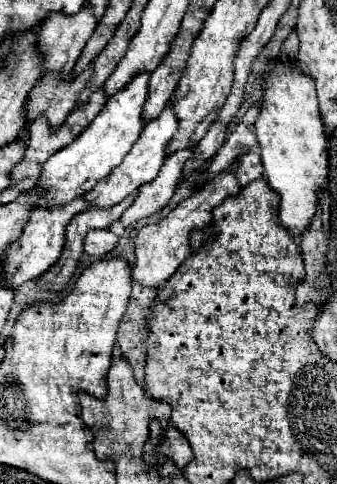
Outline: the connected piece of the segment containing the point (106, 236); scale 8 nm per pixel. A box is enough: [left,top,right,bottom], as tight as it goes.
[84,230,118,258]

